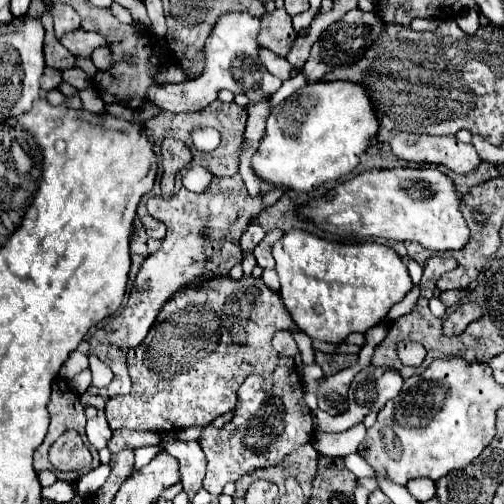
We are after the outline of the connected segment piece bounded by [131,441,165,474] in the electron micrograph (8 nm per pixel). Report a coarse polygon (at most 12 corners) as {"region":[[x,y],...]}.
{"region":[[162,441],[156,446],[134,450],[133,472],[149,463],[159,452],[164,451]]}

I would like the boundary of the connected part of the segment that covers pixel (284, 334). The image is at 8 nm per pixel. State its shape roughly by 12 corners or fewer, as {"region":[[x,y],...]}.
{"region":[[287,330],[273,336],[273,348],[279,354],[295,356],[297,344]]}

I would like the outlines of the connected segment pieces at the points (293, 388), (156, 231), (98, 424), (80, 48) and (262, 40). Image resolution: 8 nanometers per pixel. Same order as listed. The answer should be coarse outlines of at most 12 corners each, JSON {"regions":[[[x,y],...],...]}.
{"regions":[[[295,368],[251,376],[223,428],[197,440],[203,486],[279,464],[313,436]],[[145,200],[137,214],[147,236],[165,238],[165,224],[149,216]],[[107,418],[87,420],[87,438],[97,450],[111,440]],[[73,30],[59,42],[79,56],[91,56],[105,38],[97,32]],[[275,10],[261,18],[259,46],[287,56],[297,34],[291,16]]]}

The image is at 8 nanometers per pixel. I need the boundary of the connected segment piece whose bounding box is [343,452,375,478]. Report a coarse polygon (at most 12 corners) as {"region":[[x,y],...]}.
{"region":[[361,454],[343,458],[345,466],[357,478],[371,478],[375,470],[361,458]]}

